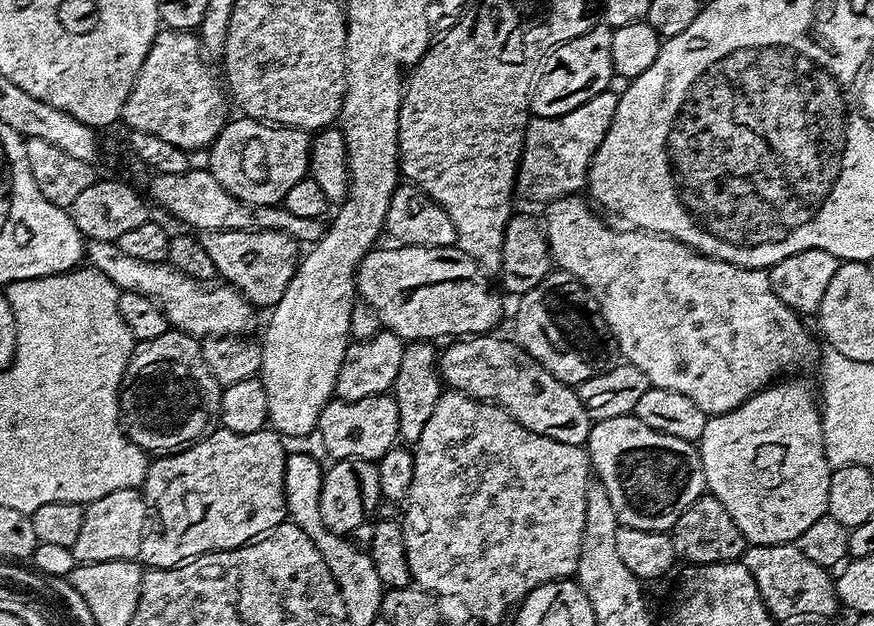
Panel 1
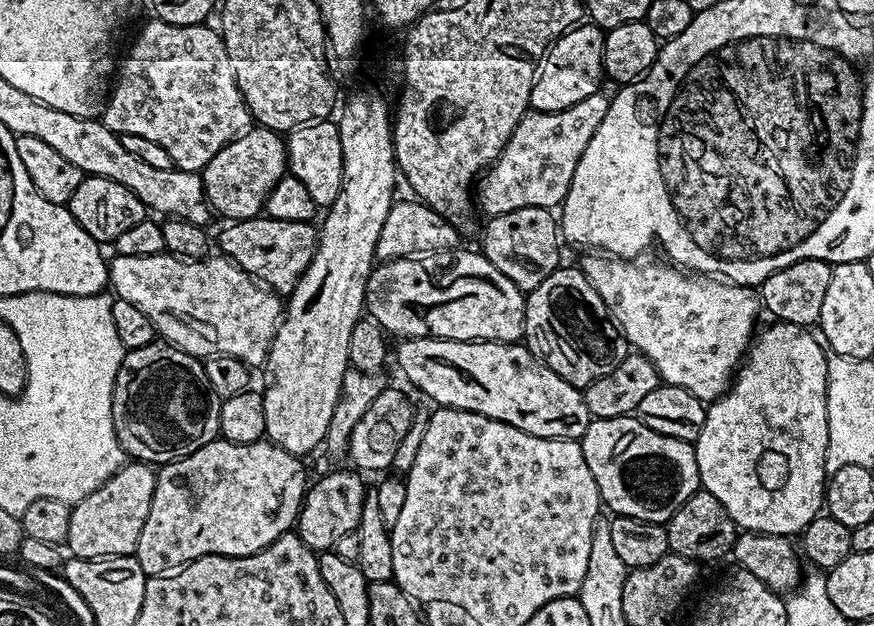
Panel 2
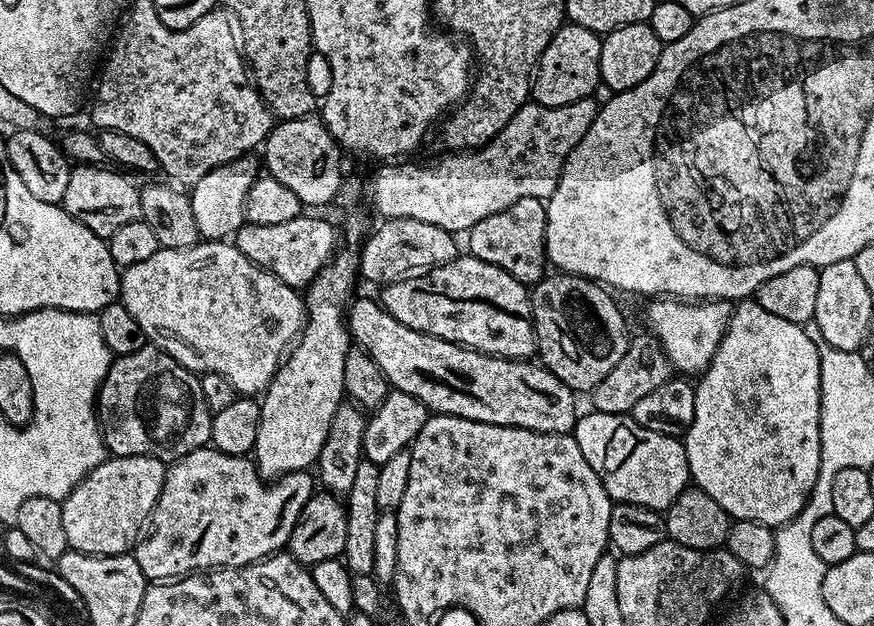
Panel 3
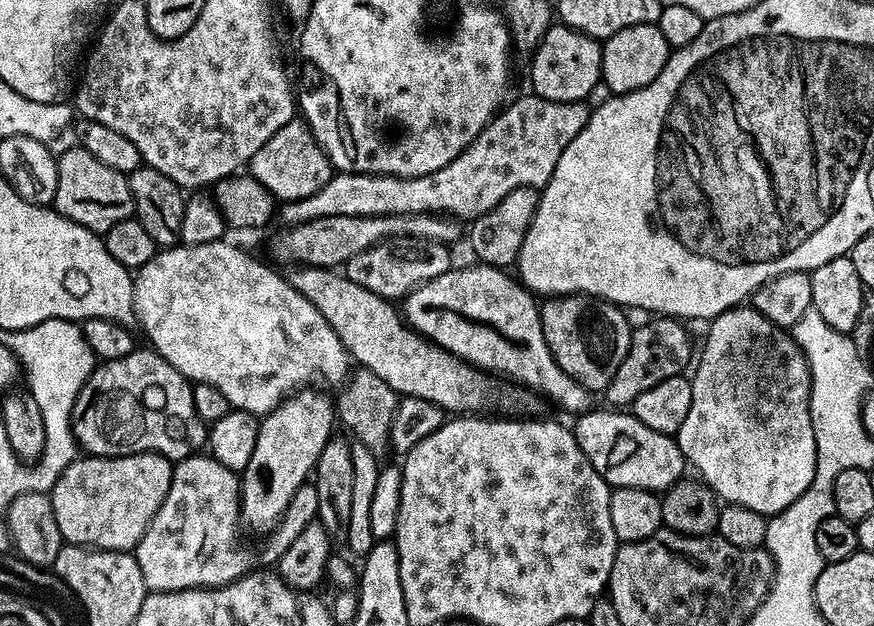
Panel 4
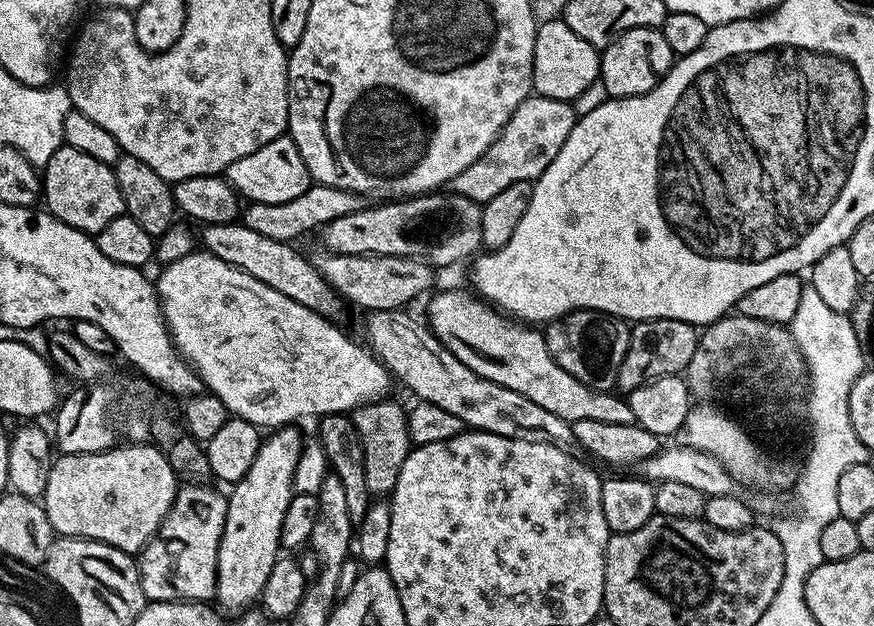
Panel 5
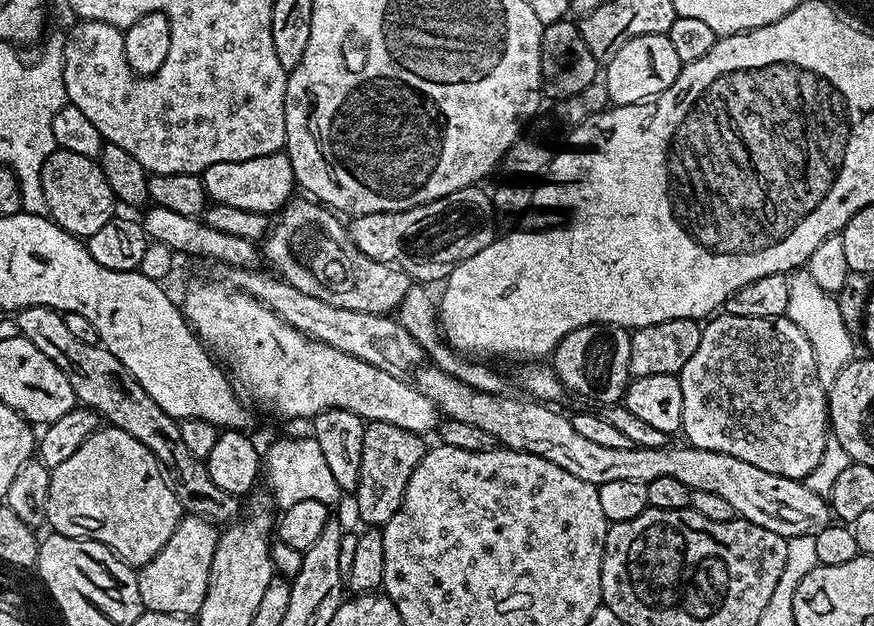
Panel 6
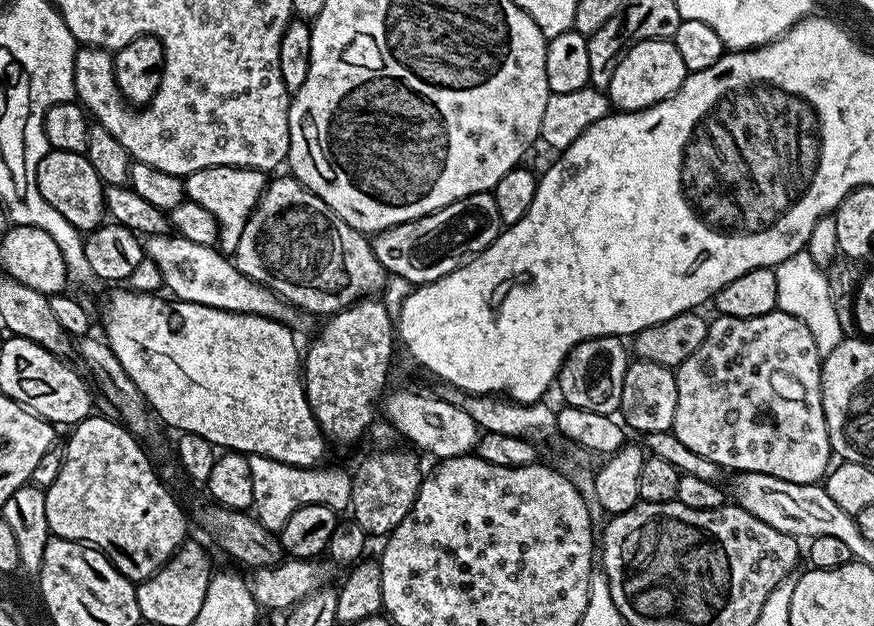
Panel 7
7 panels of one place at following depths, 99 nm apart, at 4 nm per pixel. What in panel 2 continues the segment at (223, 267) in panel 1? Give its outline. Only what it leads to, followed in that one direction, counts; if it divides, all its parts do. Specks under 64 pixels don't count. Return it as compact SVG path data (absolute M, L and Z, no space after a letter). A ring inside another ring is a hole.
M267 214L223 225L219 251L253 280L277 294L291 294L316 253L318 228L306 221L279 221Z

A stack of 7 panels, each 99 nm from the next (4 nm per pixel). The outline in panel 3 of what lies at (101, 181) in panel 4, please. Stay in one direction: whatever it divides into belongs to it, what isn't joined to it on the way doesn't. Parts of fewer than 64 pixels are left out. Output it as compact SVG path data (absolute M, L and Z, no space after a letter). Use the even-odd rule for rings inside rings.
M76 164L70 174L70 182L66 185L62 207L74 219L82 222L82 226L90 229L95 236L107 238L114 234L114 230L126 226L126 222L140 219L142 202L140 188L132 181L135 179L131 175L112 166L104 167L95 164Z

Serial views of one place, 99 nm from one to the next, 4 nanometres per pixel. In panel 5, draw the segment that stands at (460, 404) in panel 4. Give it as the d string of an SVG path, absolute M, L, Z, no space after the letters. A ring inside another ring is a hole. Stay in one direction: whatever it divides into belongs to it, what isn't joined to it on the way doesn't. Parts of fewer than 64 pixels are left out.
M242 222L205 224L202 231L204 231L203 251L222 258L222 262L230 262L230 266L238 270L246 270L246 274L254 274L258 282L274 286L278 294L286 294L286 298L294 298L294 302L329 318L336 318L336 315L346 308L345 301L329 286L315 263L311 259L307 260L291 243L266 238L263 234L250 230L250 226Z

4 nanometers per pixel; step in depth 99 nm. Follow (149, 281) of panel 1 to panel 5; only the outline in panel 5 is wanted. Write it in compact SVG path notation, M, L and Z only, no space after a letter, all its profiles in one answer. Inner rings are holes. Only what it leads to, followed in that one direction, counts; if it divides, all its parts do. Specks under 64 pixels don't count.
M193 250L186 258L178 258L178 262L165 264L159 271L160 277L155 277L154 280L156 295L160 298L160 309L164 315L168 333L172 335L172 340L176 343L176 349L195 368L205 389L214 393L218 398L222 398L222 402L233 417L250 422L261 430L275 430L295 425L300 422L296 420L304 420L307 416L319 418L339 412L350 414L363 404L373 404L374 401L383 400L389 395L388 387L394 384L393 377L363 343L355 344L342 329L332 325L335 323L329 317L322 316L319 312L294 302L294 298L286 298L286 294L278 294L274 286L266 286L266 282L258 282L254 274L246 274L246 270L238 270L230 266L230 262L222 262L222 258L203 250Z

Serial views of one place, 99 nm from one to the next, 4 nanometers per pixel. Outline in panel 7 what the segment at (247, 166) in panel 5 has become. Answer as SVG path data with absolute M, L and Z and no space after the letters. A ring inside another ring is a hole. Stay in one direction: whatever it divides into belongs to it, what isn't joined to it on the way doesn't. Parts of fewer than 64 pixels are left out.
M214 166L183 177L185 197L198 202L198 206L214 214L218 229L218 248L224 254L235 253L236 239L242 234L268 182L269 177L256 168L235 168L234 166Z

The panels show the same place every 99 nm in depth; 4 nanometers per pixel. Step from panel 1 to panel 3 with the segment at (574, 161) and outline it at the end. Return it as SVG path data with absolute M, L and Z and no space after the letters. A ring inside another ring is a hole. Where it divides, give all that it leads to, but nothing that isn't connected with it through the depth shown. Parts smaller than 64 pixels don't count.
M592 96L582 98L578 102L570 102L566 106L546 106L529 102L523 104L502 126L502 130L489 144L471 150L456 150L445 160L432 164L408 164L412 162L384 162L372 176L368 184L368 200L374 211L384 220L394 218L418 218L418 222L430 222L430 226L442 226L442 230L453 234L466 234L474 226L474 222L482 222L482 218L490 218L490 214L498 214L498 210L506 210L506 206L514 206L518 198L538 198L547 201L560 181L564 164L570 154L582 142L582 138L590 130L598 111L598 104Z

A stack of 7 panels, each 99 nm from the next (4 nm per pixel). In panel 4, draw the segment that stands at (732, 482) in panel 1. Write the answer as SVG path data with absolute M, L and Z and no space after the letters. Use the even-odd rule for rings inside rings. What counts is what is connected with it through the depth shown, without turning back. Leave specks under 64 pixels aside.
M737 306L727 308L722 314L712 317L707 325L708 337L704 340L704 349L699 349L698 359L691 373L692 397L690 398L690 414L686 414L686 422L682 422L676 433L676 445L682 450L687 463L697 468L699 479L707 484L721 501L737 504L743 508L754 510L766 518L777 516L790 502L794 502L814 482L816 469L816 443L814 442L814 426L810 414L810 394L812 393L812 375L808 369L808 359L804 356L796 341L785 329L771 324L758 310L751 306Z

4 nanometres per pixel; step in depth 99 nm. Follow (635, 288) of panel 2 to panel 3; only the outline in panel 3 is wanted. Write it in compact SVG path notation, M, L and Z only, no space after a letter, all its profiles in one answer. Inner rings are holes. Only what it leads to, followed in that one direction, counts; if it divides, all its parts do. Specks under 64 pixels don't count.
M652 298L647 304L651 335L666 350L673 369L680 374L705 372L726 334L733 305L727 300L689 302L684 298Z

